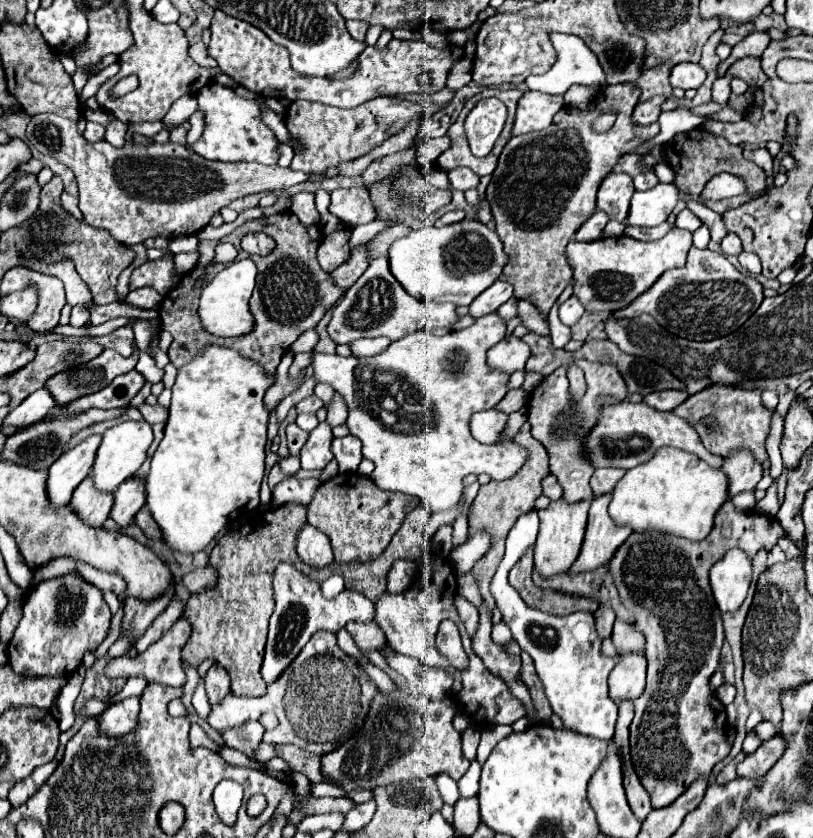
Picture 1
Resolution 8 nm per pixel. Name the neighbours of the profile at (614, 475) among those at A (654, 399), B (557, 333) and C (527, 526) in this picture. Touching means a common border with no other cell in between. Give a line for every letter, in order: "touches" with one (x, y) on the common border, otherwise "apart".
A: apart
B: apart
C: apart

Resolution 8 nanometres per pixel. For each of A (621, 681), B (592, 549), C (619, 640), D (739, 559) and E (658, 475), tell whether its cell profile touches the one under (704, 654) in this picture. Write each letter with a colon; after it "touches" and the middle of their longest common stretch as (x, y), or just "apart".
A: touches (646, 676)
B: touches (618, 547)
C: touches (642, 634)
D: touches (711, 568)
E: touches (685, 537)

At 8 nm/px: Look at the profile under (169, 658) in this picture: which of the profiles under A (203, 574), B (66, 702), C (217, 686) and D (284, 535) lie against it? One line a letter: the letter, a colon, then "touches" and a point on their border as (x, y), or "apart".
A: apart
B: apart
C: apart
D: touches (188, 637)

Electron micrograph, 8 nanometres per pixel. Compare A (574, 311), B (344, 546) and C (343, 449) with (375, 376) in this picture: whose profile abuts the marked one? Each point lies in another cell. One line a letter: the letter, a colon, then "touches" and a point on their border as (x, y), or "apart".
A: apart
B: touches (386, 489)
C: touches (360, 443)

